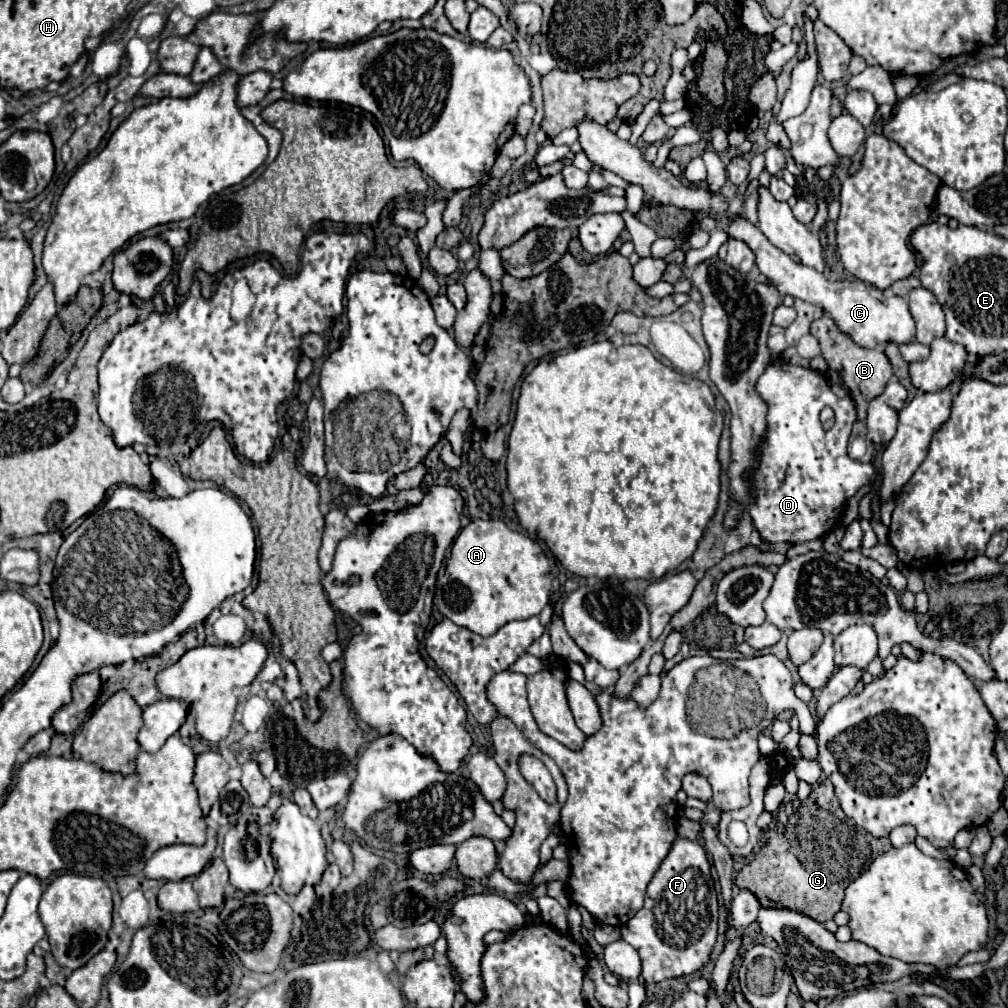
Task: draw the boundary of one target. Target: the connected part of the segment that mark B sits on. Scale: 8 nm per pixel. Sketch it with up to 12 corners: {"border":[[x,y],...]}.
{"border":[[826,314],[810,334],[830,370],[844,378],[866,420],[892,366],[878,348],[862,348]]}

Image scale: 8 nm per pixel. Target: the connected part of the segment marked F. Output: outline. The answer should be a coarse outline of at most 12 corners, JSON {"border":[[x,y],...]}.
{"border":[[676,836],[622,938],[656,984],[712,958],[718,900],[700,842]]}

